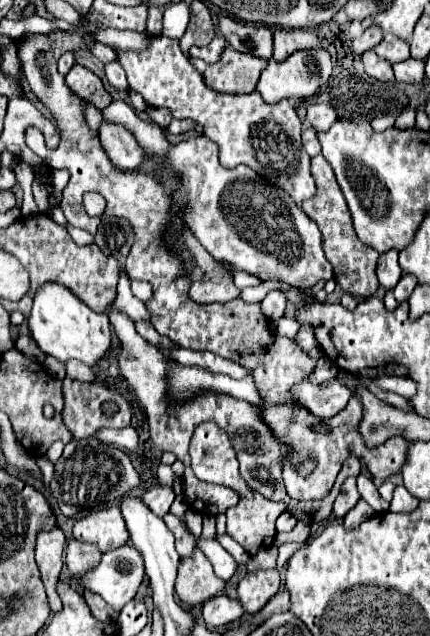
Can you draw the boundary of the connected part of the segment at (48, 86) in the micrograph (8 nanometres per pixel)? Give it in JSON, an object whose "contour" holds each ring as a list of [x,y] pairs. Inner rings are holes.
{"contour":[[[77,27],[83,35],[77,33],[63,33],[55,31],[49,35],[31,35],[21,47],[19,47],[19,59],[23,63],[23,71],[27,75],[27,83],[31,87],[31,93],[49,109],[49,113],[55,117],[59,127],[59,147],[47,149],[44,136],[35,127],[29,127],[25,133],[26,144],[43,159],[43,163],[49,169],[67,169],[71,173],[71,179],[67,187],[63,189],[61,209],[67,217],[67,221],[73,227],[85,229],[89,233],[97,231],[99,217],[89,217],[83,209],[83,195],[87,191],[97,191],[105,197],[107,209],[105,217],[123,217],[131,223],[135,231],[135,243],[123,263],[125,273],[129,279],[135,281],[147,281],[153,287],[153,297],[145,303],[147,311],[151,313],[151,323],[155,331],[163,337],[169,337],[175,345],[185,349],[199,349],[199,351],[211,351],[219,357],[231,359],[239,363],[241,367],[251,371],[251,377],[255,379],[255,385],[259,389],[259,395],[263,397],[263,405],[259,407],[263,423],[271,427],[271,433],[275,439],[283,439],[283,443],[295,447],[291,449],[291,457],[283,465],[283,475],[287,475],[287,481],[305,481],[311,489],[309,493],[321,493],[319,497],[325,497],[333,483],[337,473],[341,471],[343,461],[353,453],[357,459],[367,463],[367,469],[373,479],[387,479],[403,467],[403,457],[407,453],[409,441],[403,437],[393,437],[379,449],[367,449],[363,445],[363,439],[357,431],[357,425],[363,417],[363,405],[357,395],[351,397],[347,407],[337,413],[331,419],[317,417],[303,409],[299,401],[291,395],[291,387],[307,381],[309,375],[315,371],[315,359],[311,359],[297,343],[293,343],[289,337],[275,335],[271,329],[271,319],[261,313],[261,303],[245,303],[241,297],[227,301],[227,303],[209,303],[201,305],[195,303],[189,297],[191,277],[183,269],[179,253],[173,251],[173,247],[167,243],[167,227],[171,223],[171,211],[173,211],[173,195],[159,183],[153,175],[145,175],[141,171],[123,171],[117,169],[111,159],[107,157],[105,149],[99,143],[99,137],[89,129],[85,123],[83,107],[85,101],[81,101],[65,83],[65,77],[57,71],[57,59],[77,47],[87,47],[87,41],[93,41],[83,27]],[[309,455],[317,457],[317,471],[309,479],[303,479],[297,475],[295,467]]]}

